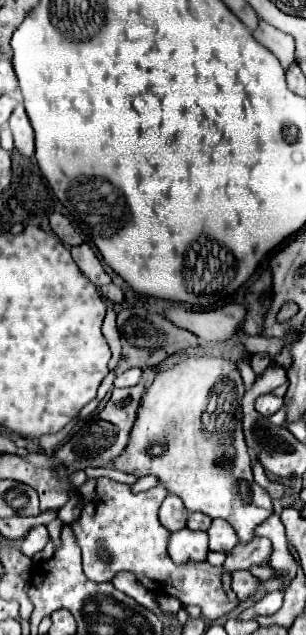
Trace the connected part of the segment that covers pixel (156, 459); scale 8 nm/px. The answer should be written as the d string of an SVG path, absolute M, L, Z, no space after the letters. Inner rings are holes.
M181 355L179 363L175 363L171 369L167 369L165 373L157 373L155 381L151 383L151 387L147 389L147 393L143 395L143 401L141 401L141 407L139 407L139 415L137 415L137 421L135 421L135 427L131 431L131 439L129 439L129 445L125 447L125 451L115 459L115 467L119 471L125 471L125 473L133 473L135 477L145 477L145 475L155 475L159 477L161 485L167 487L169 493L175 493L183 499L185 507L189 511L199 511L199 513L205 513L209 515L211 519L225 519L229 521L235 531L237 531L237 537L241 543L247 543L255 537L255 527L261 525L265 519L269 519L273 515L273 503L271 503L271 497L265 489L261 489L255 479L253 479L253 471L251 471L251 457L247 453L247 447L245 447L245 439L243 439L243 429L241 429L241 397L243 397L245 389L243 389L243 381L241 381L241 375L237 371L237 365L235 361L231 359L223 359L223 357L209 357L209 355L203 355L203 357L187 357L187 355Z

